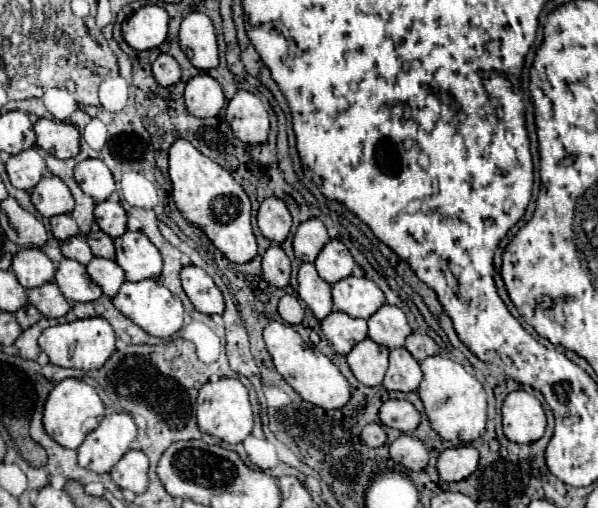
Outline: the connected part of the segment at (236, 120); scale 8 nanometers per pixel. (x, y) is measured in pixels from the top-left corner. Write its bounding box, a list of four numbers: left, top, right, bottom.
[225,90,269,144]

